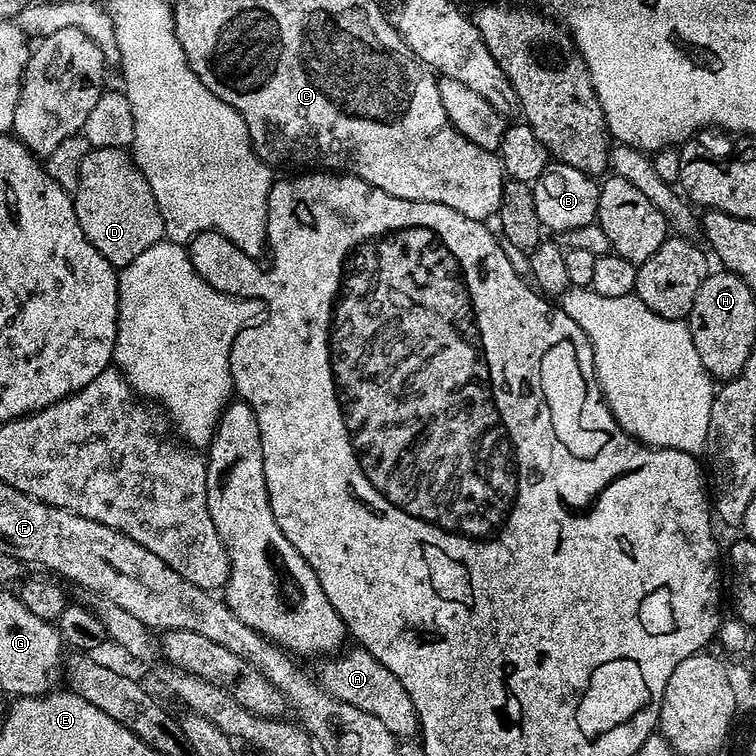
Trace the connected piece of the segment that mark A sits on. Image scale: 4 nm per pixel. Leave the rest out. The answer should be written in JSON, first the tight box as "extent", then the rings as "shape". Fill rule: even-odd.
{"extent":[318,648,420,738],"shape":[[[350,648],[321,663],[324,665],[320,668],[320,676],[318,675],[320,687],[329,692],[334,700],[358,706],[358,710],[366,710],[366,714],[374,714],[374,718],[379,718],[386,730],[390,730],[390,734],[397,738],[415,737],[420,730],[418,714],[402,682],[398,682],[398,678],[394,678],[394,674],[390,674],[390,670],[386,670],[386,666],[382,666],[382,662],[378,662],[378,658],[374,658],[374,654],[370,654],[365,648]]]}

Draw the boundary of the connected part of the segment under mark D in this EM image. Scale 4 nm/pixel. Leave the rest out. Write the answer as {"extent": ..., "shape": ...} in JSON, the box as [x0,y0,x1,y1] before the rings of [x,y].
{"extent":[72,147,165,270],"shape":[[[89,147],[78,174],[78,190],[72,196],[72,205],[78,214],[78,226],[82,226],[82,234],[86,234],[90,246],[117,270],[134,262],[142,250],[150,250],[150,246],[165,239],[154,190],[150,190],[150,182],[146,182],[136,161],[123,148]]]}

